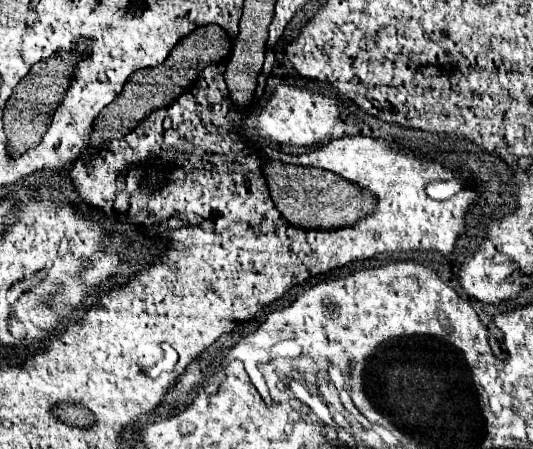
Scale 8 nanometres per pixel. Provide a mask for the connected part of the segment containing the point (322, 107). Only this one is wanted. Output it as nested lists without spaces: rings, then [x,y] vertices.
[[[280,84],[272,92],[270,100],[264,104],[258,116],[258,134],[276,144],[292,146],[322,146],[326,144],[332,126],[340,120],[340,106],[332,96],[320,96],[306,88]]]

